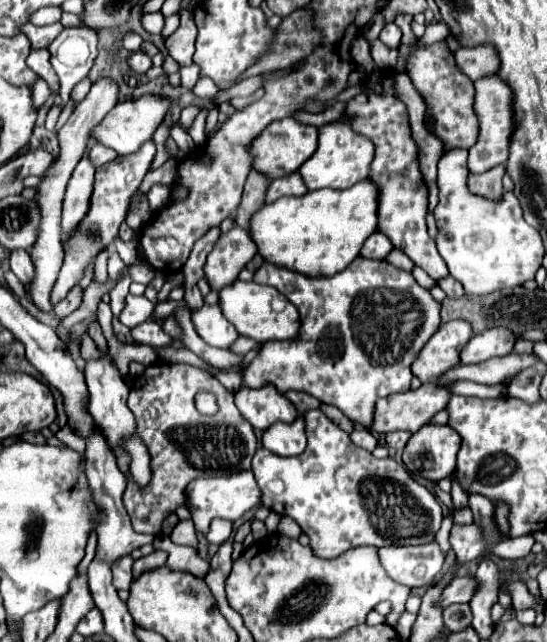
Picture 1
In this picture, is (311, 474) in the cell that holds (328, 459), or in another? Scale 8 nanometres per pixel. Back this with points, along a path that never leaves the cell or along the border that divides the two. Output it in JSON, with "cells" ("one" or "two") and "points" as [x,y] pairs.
{"cells":"one","points":[[326,475]]}

